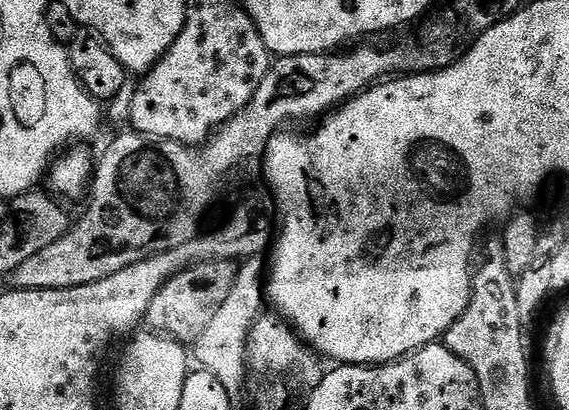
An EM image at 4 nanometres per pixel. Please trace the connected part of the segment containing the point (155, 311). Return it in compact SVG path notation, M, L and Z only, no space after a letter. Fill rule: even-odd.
M201 261L178 273L160 291L156 291L156 299L148 307L144 321L155 333L171 337L190 347L204 335L204 331L212 323L216 311L228 299L228 291L232 291L236 265L233 261ZM150 324L150 325L149 325Z

